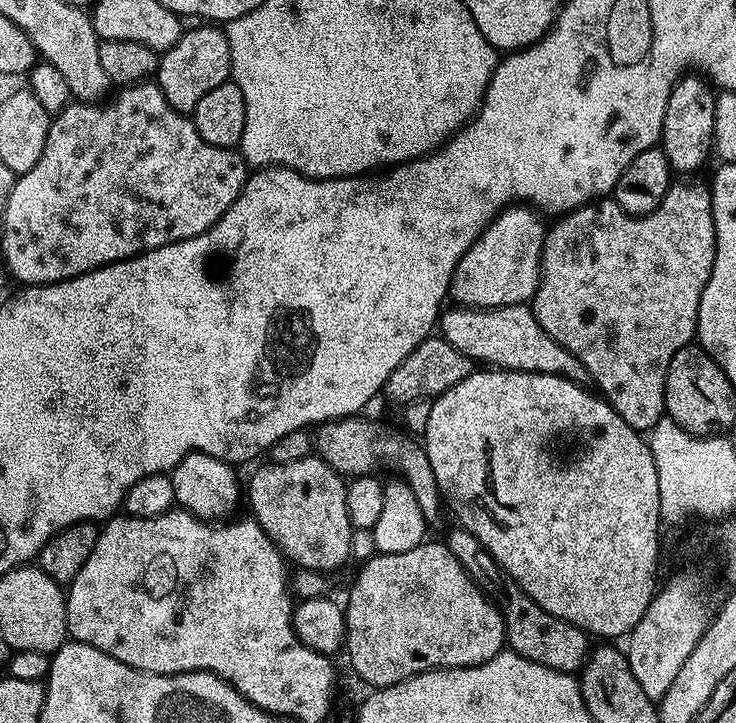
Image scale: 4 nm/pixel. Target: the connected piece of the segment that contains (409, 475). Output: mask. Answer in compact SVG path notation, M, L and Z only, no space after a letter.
M353 414L319 425L314 432L314 448L320 459L344 478L367 476L375 473L375 468L393 468L396 471L393 473L405 480L410 490L414 490L414 498L418 498L418 506L422 506L422 514L427 523L436 524L440 520L440 504L442 508L438 478L434 478L430 458L423 447L411 435L400 432L395 432L376 420L367 420L364 414Z

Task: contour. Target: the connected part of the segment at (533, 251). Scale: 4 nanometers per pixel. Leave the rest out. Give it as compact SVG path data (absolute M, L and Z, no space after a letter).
M509 206L499 212L456 264L451 299L466 308L528 304L540 284L540 251L544 245L546 224L539 218L528 206Z

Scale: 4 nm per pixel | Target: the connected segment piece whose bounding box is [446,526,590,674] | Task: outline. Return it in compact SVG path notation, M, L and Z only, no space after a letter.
M456 526L456 529L446 537L446 543L450 554L458 558L458 562L464 567L470 579L480 587L485 597L500 609L500 616L504 619L504 639L511 651L530 662L538 662L559 672L576 674L583 669L590 655L589 633L576 624L542 610L542 606L531 600L516 585L516 581L501 568L499 562L488 553L486 546L482 546L482 542L478 542L478 538L470 534L470 530Z

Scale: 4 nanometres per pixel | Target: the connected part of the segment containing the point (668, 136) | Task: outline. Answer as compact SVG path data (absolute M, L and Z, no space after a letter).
M684 74L672 87L666 118L662 122L659 143L664 149L673 173L696 172L714 152L714 106L717 89L703 75Z

